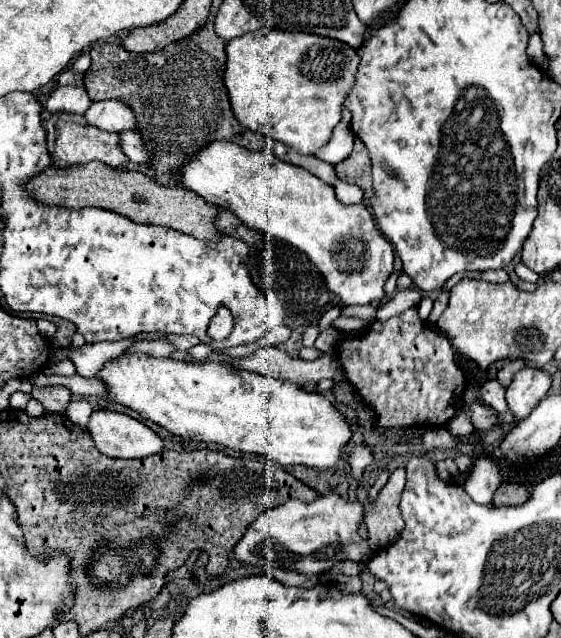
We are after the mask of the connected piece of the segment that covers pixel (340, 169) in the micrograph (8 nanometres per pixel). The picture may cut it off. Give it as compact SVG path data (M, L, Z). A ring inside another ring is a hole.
M355 140L353 150L355 152L347 160L335 164L335 172L337 172L339 180L361 186L365 196L369 198L373 194L373 188L371 188L371 158L367 154L367 146L361 140Z

